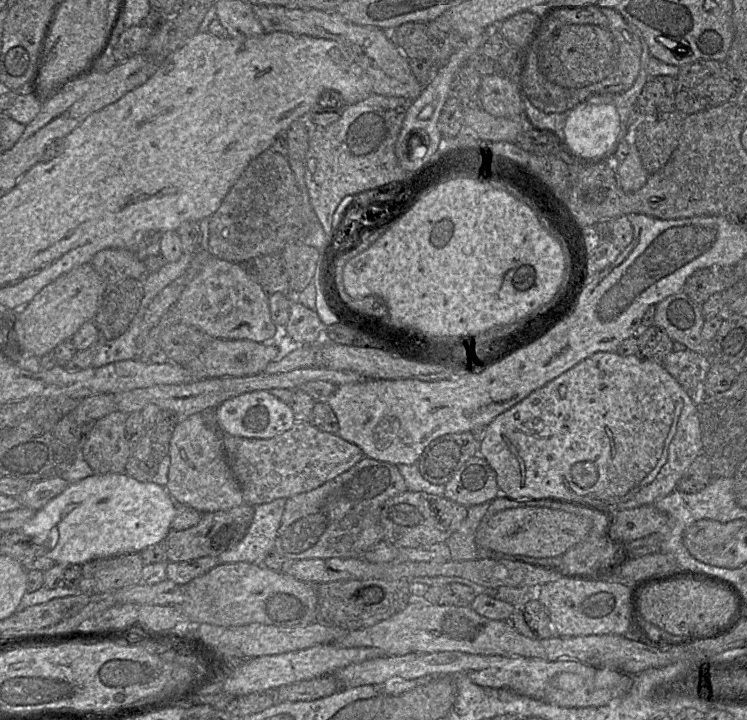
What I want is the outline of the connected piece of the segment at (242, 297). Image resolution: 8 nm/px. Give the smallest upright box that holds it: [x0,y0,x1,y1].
[175,257,276,343]

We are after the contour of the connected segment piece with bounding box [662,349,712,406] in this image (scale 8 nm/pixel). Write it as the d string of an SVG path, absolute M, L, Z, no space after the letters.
M693 350L672 351L663 361L665 369L681 384L698 406L706 398L705 381L712 361Z

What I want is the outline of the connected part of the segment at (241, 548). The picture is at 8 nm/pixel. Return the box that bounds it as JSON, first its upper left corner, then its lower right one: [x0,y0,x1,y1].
[218,498,287,564]

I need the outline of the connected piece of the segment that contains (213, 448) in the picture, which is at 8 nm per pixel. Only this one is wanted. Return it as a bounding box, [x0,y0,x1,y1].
[166,413,245,513]

